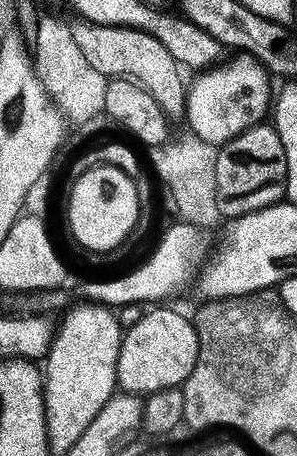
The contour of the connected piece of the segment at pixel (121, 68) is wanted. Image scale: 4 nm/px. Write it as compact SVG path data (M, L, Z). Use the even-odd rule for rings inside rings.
M76 21L71 24L74 41L82 49L86 61L90 61L98 73L117 79L134 79L141 87L146 88L150 97L158 101L158 105L166 113L178 113L185 110L187 101L186 79L184 81L182 68L174 57L150 33L139 27L115 27L114 25L98 25L87 21Z

